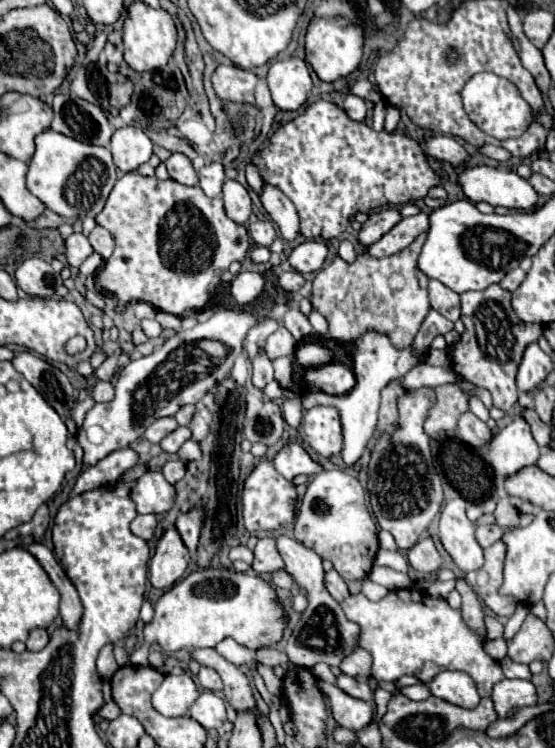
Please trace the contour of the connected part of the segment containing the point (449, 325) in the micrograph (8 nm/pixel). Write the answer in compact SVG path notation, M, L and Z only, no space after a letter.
M432 309L432 311L426 315L426 319L424 319L424 323L422 323L422 327L420 327L420 331L418 331L416 339L414 339L416 353L422 357L422 355L428 351L432 339L434 339L436 335L448 333L450 329L454 329L454 323L448 321L448 319L446 319L444 315L440 315L438 311Z

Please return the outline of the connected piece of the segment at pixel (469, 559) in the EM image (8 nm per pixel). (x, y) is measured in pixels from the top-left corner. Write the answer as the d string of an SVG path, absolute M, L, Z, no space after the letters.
M460 495L445 499L440 517L440 541L462 571L478 571L484 565L482 547L474 539L474 523L466 517L467 501Z

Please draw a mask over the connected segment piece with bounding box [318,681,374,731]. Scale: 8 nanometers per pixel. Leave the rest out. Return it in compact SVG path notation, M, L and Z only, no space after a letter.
M318 681L318 687L326 695L326 699L330 701L332 717L340 727L358 731L370 723L374 709L366 701L350 697L342 689L338 689L336 685L326 683L326 681Z

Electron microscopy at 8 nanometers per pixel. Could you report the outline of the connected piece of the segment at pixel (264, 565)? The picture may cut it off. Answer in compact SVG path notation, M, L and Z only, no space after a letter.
M272 537L258 539L258 545L254 547L254 563L252 569L262 575L262 573L274 573L284 569L284 561L276 549L276 543Z

